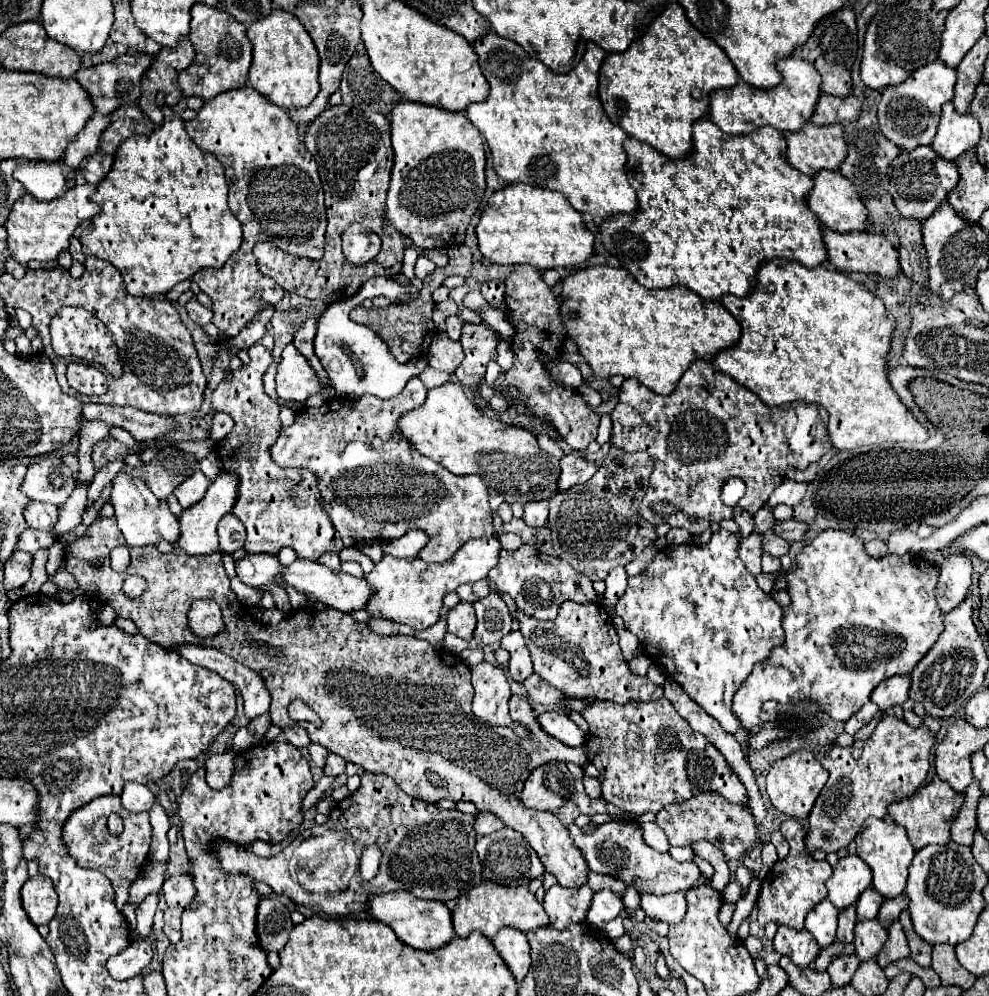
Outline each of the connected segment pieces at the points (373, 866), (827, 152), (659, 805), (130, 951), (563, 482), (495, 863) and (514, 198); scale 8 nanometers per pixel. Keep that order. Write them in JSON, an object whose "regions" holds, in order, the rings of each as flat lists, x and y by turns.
{"regions":[[[368,846,368,848,364,848,362,860,360,860,360,872,362,872,362,878,368,880,368,878,376,876,376,872,378,872,378,864,380,864,380,850,378,850,376,846]],[[808,122,802,132,786,134,786,142,788,162,808,176,816,176,820,170,838,170,848,154,842,124,816,126]],[[666,698,656,702,628,702,624,706,596,700,592,702,582,716,588,722,588,734,584,742,584,750,588,762,598,768,602,774,602,798,610,804,616,804,622,810,644,814,644,812,660,812,668,804,682,804,684,800,700,794,700,792,718,792,726,800,734,804,748,806,748,796,744,784,732,772,730,764,724,756,712,746,700,732,688,728,688,722,672,708]],[[138,940,132,942,118,956,112,956,112,960,108,960,108,972,114,980,128,980,142,974,150,960,152,960,150,940]],[[574,454,564,456,560,460,560,466,562,466,562,474,560,474,560,482,558,482,558,486,560,486,558,492,564,492,576,484,588,482,598,470,598,466,594,462,590,462,586,458,578,458]],[[502,828,500,832,488,834,484,838,478,838,476,852,482,864,482,876,486,880,492,880,496,884,504,886,528,886,530,880,540,878,544,874,544,864,540,862,538,854,532,850,532,846,512,828]],[[508,184,506,188,494,192,490,206,480,216,476,234,480,252,494,264,530,264,540,270,574,268,594,254,594,234,586,228,582,214,568,204,566,196,528,184]]]}

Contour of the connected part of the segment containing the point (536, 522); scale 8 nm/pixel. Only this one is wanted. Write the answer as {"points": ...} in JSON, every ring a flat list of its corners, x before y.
{"points":[[528,502,524,506,522,520,532,528,544,526,548,520,548,502]]}

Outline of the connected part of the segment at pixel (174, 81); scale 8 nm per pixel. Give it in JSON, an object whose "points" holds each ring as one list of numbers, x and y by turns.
{"points":[[188,38,180,40,178,48,162,48,156,54,156,60,152,62,150,70,146,72,142,80,142,96,140,96,140,108,152,122,164,122,162,110,156,106,156,92,164,92,168,98,172,98,172,104,176,104,182,96,182,90,178,86,178,74,186,70,194,60,194,48]]}

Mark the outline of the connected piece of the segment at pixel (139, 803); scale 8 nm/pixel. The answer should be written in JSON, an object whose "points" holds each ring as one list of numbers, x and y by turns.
{"points":[[128,782,120,798,122,798,122,806,130,812,148,812,156,802,156,796,152,794,152,790,140,782]]}

